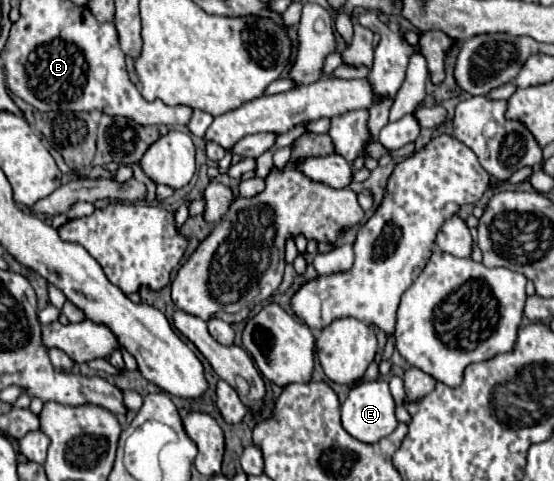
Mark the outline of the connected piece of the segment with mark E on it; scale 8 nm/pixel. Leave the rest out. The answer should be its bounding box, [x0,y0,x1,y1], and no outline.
[342,379,398,443]

